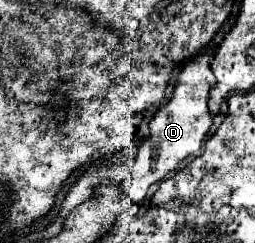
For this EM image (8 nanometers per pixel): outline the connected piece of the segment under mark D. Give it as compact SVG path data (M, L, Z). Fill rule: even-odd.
M209 47L207 51L203 51L199 57L185 61L181 65L179 71L179 81L173 89L173 97L171 101L157 111L157 115L151 119L149 127L151 127L151 137L147 141L143 141L143 145L139 147L137 159L131 167L131 179L125 185L125 195L133 201L133 203L141 203L151 187L151 183L161 181L169 171L173 171L177 167L177 163L189 155L199 153L209 127L213 123L213 115L209 113L207 107L207 97L209 91L215 87L215 75L211 69L211 59L215 59L217 47ZM155 149L159 151L159 157L155 163L151 163L151 155L155 153Z

